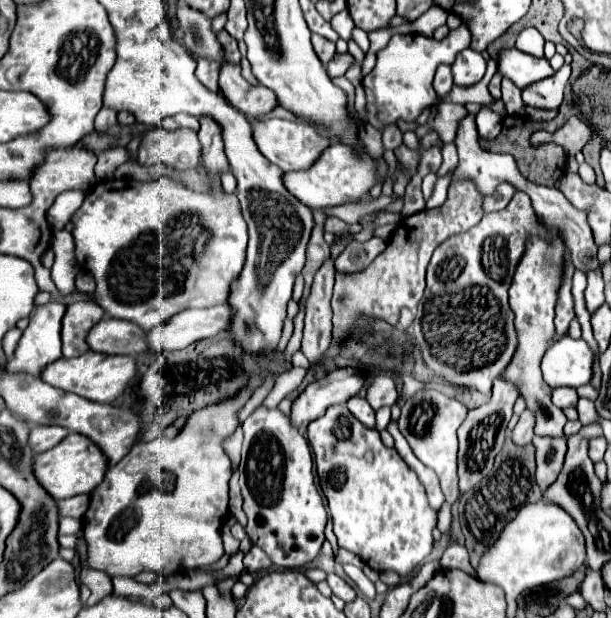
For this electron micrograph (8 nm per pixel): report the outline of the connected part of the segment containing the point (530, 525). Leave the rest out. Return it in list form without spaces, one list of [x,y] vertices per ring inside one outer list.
[[[540,499],[524,505],[504,527],[500,539],[482,555],[476,573],[480,581],[502,587],[508,601],[516,601],[522,591],[564,579],[584,563],[586,543],[582,531],[576,527],[576,521],[556,503]]]

